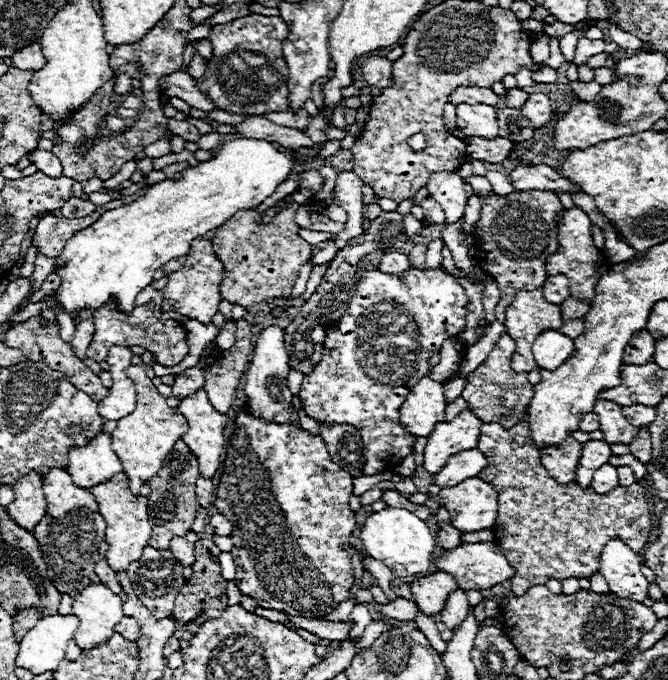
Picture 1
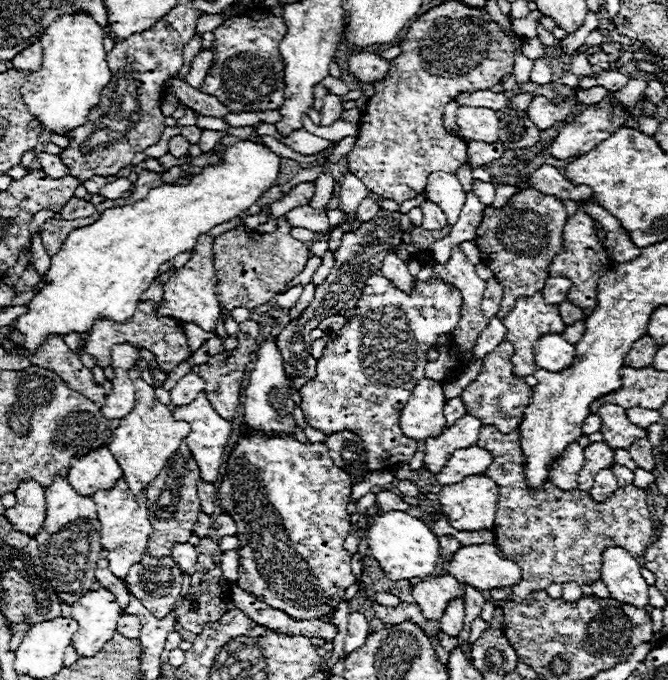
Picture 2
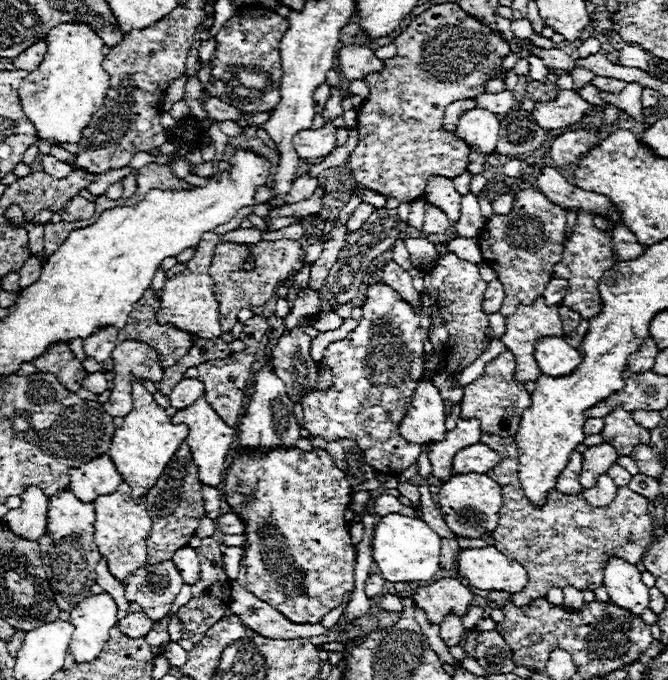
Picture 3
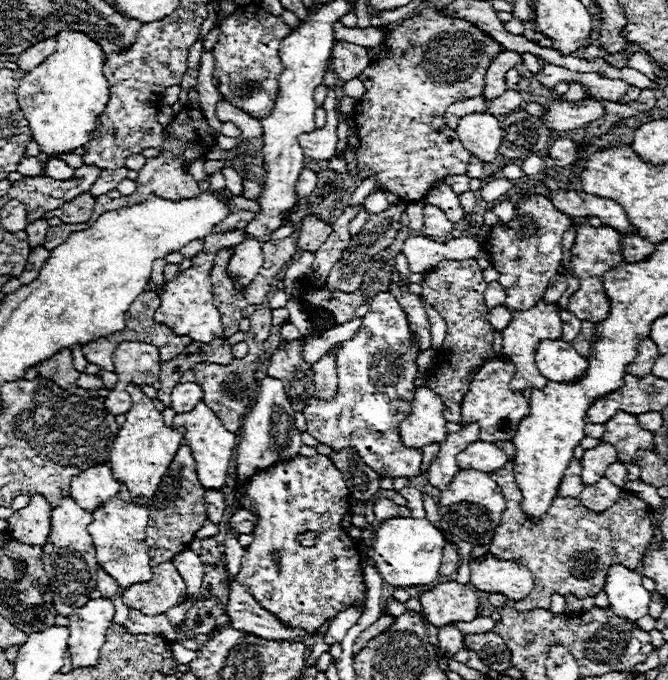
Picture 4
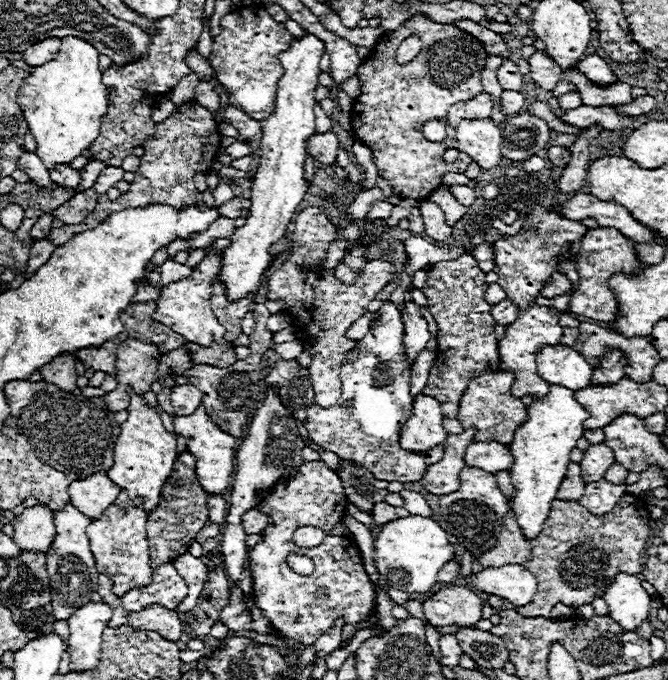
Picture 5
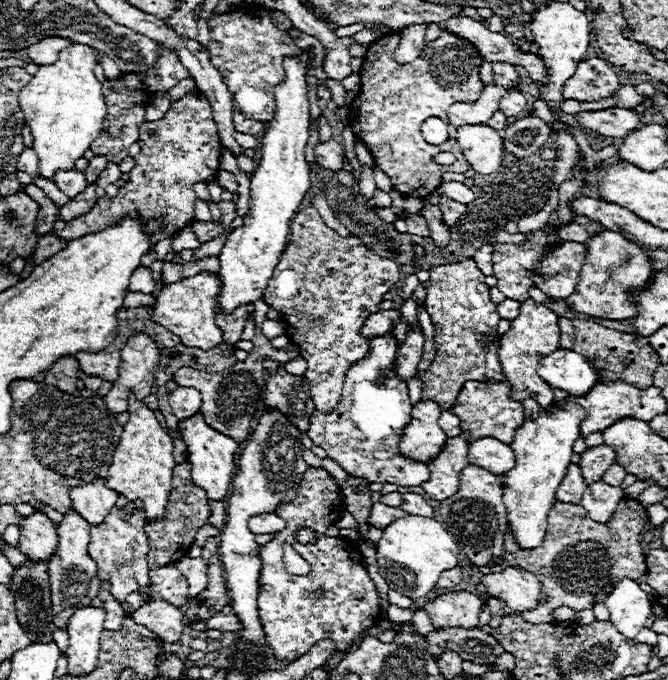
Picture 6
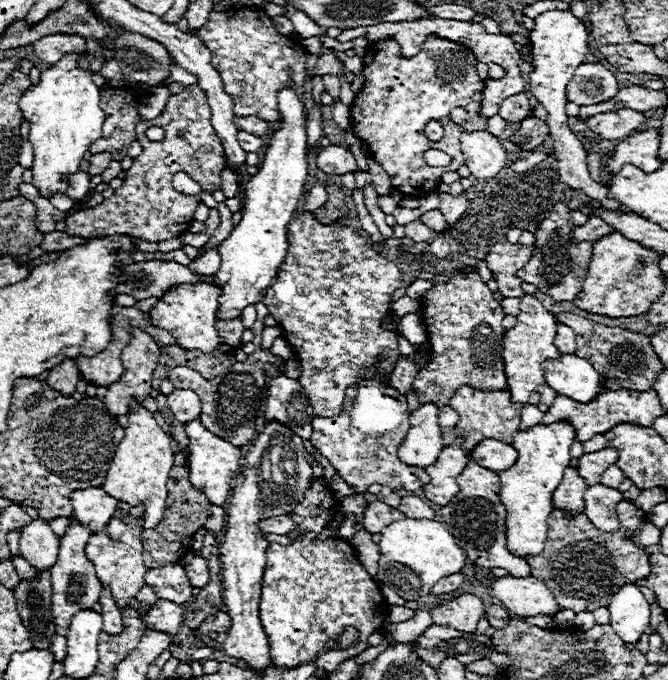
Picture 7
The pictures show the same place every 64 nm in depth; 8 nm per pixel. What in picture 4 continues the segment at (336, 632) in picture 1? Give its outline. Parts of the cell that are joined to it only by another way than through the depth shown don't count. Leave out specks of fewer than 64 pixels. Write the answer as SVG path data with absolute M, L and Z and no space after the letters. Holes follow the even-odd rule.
M236 580L230 584L230 604L226 608L226 616L230 618L232 628L256 634L266 640L294 640L304 636L302 630L292 630L280 624L280 620L266 612Z

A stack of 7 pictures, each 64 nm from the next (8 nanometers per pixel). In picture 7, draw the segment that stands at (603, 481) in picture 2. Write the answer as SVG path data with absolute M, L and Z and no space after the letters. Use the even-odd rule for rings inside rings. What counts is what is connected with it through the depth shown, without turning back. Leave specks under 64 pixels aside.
M594 484L588 486L584 500L586 500L584 514L596 528L600 528L602 532L614 532L620 528L620 520L614 508L622 500L622 494L618 490Z

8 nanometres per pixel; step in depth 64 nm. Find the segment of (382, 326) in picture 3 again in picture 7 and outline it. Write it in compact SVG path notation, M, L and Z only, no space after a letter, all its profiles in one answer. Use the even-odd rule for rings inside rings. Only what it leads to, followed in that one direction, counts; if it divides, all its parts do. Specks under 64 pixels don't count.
M364 380L358 388L346 390L342 414L336 418L314 418L312 446L330 462L330 466L354 488L354 492L366 492L372 484L388 486L394 490L418 490L430 482L424 468L414 468L398 460L398 446L408 432L408 404L406 396L398 394L388 382Z

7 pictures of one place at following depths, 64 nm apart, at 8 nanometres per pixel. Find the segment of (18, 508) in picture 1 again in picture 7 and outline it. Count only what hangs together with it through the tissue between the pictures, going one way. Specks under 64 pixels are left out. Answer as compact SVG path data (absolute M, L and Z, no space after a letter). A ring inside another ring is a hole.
M34 520L20 532L20 556L36 570L50 570L58 558L60 540L44 520Z

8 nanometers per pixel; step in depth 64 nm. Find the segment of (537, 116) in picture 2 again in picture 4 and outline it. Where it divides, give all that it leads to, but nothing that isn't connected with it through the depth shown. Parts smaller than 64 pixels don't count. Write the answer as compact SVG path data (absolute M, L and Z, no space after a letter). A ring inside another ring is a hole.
M556 100L548 114L542 118L542 122L550 130L574 130L582 128L606 114L604 106L594 100L582 100L578 104L568 104L562 100Z

